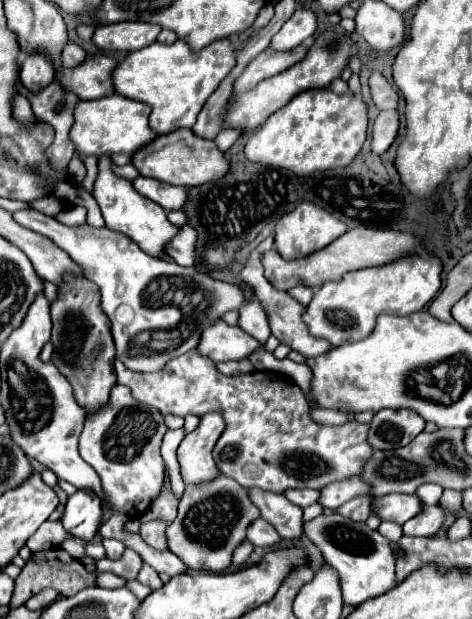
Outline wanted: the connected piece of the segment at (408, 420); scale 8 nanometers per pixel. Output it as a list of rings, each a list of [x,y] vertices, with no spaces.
[[[381,409],[369,429],[373,449],[399,449],[411,443],[425,429],[425,421],[409,409]]]

